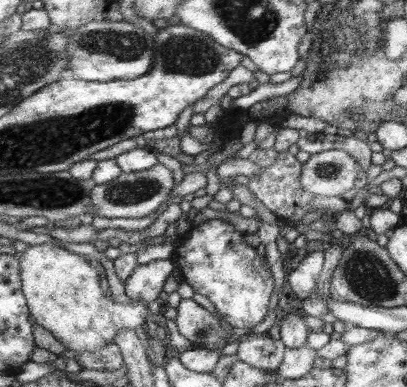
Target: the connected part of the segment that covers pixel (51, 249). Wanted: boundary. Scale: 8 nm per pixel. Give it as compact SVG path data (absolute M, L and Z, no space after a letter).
M44 243L28 245L18 256L21 258L22 286L25 297L29 299L30 314L34 316L35 323L52 332L66 350L76 350L80 354L100 349L115 341L122 327L134 329L149 318L144 301L110 304L110 298L94 278L94 272L98 270L74 251L56 243Z

